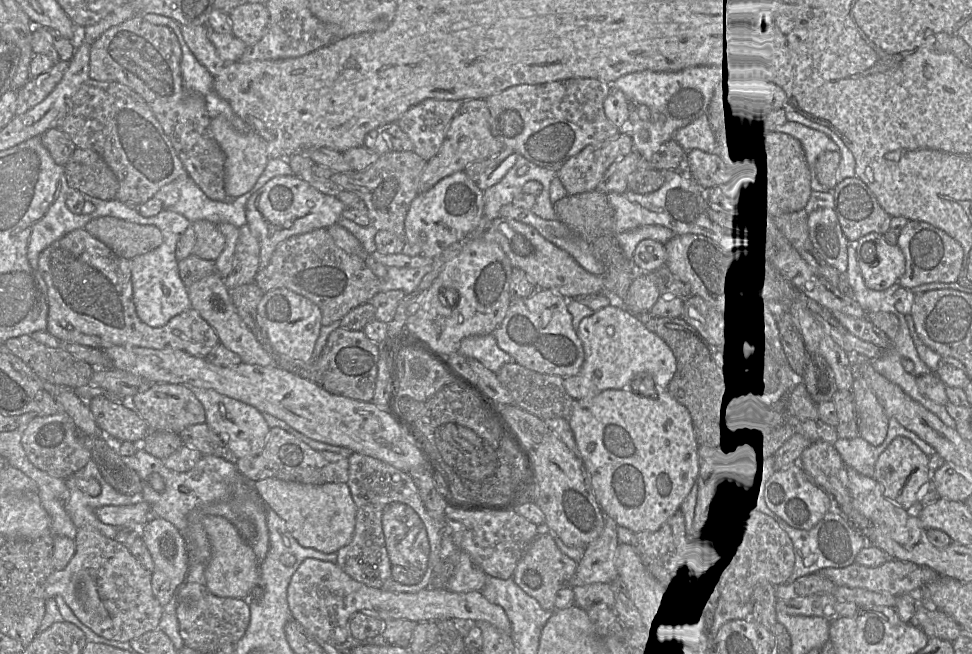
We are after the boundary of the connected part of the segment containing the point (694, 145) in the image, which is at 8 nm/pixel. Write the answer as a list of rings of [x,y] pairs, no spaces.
[[[702,117],[696,122],[679,129],[673,139],[689,152],[694,149],[718,155],[717,136],[710,124],[709,117]]]

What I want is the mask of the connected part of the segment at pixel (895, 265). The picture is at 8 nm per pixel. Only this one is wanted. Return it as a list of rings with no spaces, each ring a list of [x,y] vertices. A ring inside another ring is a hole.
[[[869,233],[860,238],[855,247],[857,262],[869,289],[887,290],[905,273],[902,250],[898,245],[888,244],[883,235]]]

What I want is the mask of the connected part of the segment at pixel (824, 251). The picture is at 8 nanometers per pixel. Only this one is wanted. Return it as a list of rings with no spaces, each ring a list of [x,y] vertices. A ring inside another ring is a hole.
[[[822,208],[808,215],[809,237],[823,260],[845,276],[848,268],[848,245],[833,208]]]

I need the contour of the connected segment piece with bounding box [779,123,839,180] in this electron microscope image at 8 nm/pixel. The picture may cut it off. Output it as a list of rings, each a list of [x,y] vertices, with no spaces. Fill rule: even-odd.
[[[787,123],[779,133],[800,141],[812,176],[816,175],[816,161],[825,152],[838,152],[838,146],[822,132],[797,123]]]

